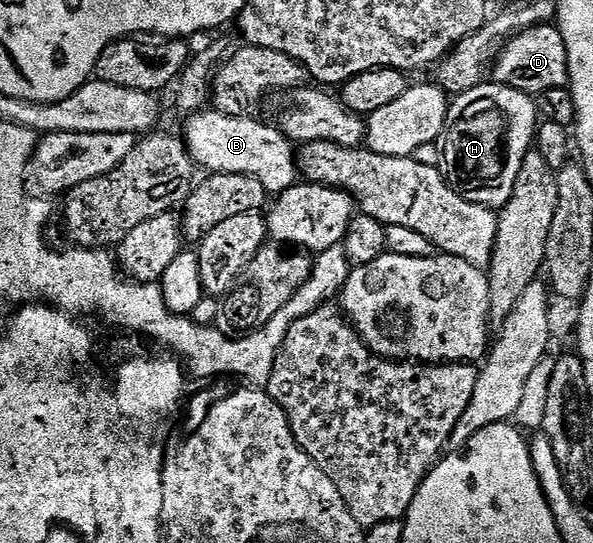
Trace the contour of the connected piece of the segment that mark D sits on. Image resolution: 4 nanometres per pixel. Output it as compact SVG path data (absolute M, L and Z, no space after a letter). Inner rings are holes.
M551 22L537 24L513 36L495 58L493 80L513 90L521 90L532 98L542 96L545 90L568 87L569 58L565 50L565 38L561 38L558 27Z

